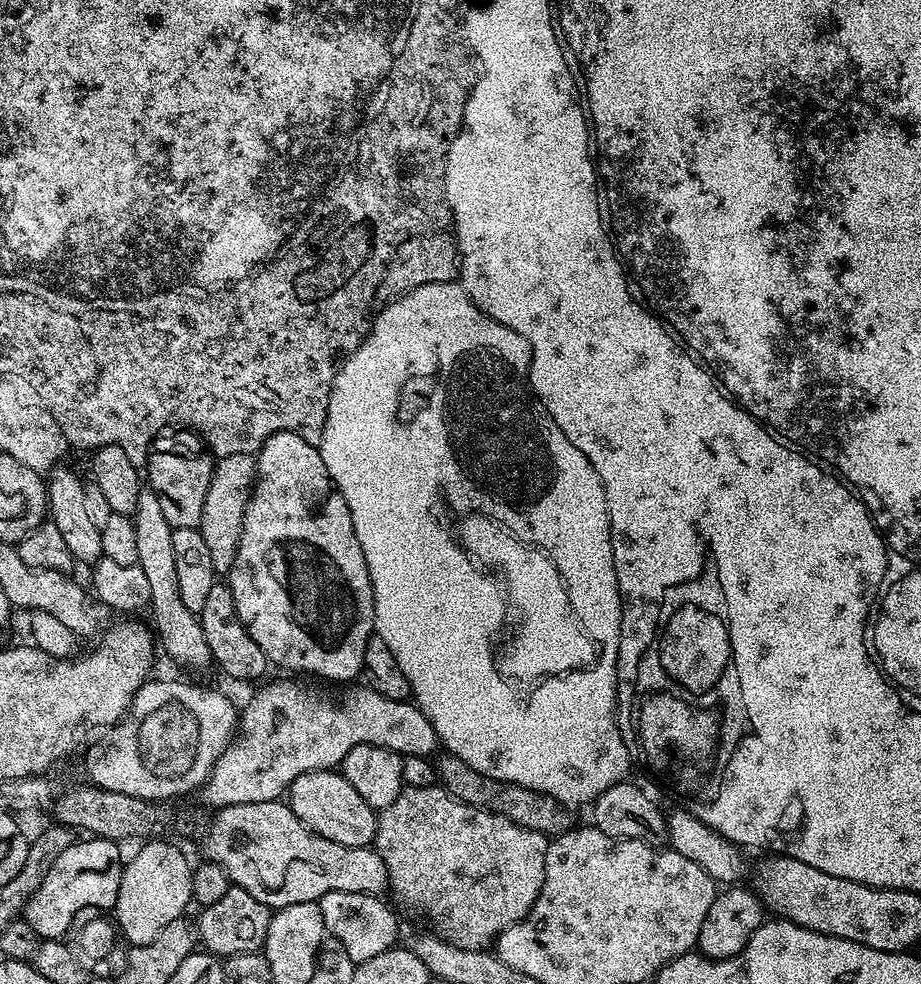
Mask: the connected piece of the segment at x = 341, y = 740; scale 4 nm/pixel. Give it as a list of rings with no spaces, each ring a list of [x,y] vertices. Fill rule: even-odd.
[[[288,680],[265,683],[262,686],[262,694],[264,714],[260,706],[260,728],[252,730],[248,738],[237,735],[212,767],[212,773],[208,775],[208,778],[214,780],[234,780],[228,786],[228,792],[236,792],[236,798],[239,803],[242,798],[242,804],[249,804],[252,798],[260,798],[260,792],[266,802],[281,799],[294,782],[294,778],[298,778],[298,774],[335,769],[343,765],[346,754],[350,754],[350,750],[354,750],[354,746],[359,744],[388,748],[402,758],[432,758],[441,747],[434,726],[415,703],[382,698],[382,694],[367,686],[350,689],[341,698],[340,704],[335,704],[334,701],[327,700],[326,697],[319,696],[300,684],[291,684]],[[274,710],[282,710],[282,716],[278,714],[278,726]],[[244,764],[262,764],[262,784],[254,780],[256,776],[250,778],[244,774]]]

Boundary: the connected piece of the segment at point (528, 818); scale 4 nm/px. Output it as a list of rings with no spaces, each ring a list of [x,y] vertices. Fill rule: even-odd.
[[[451,754],[437,755],[434,763],[439,787],[445,788],[451,796],[470,806],[484,808],[487,812],[498,814],[518,826],[543,832],[549,838],[558,837],[574,826],[573,809],[567,804],[559,804],[553,796],[535,792],[526,786],[502,782],[498,778],[490,778],[486,774],[478,774],[478,770],[474,766],[470,766],[462,758]]]

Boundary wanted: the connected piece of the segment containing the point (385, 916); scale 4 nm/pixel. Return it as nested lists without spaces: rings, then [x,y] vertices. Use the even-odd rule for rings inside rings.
[[[331,892],[330,894],[326,894],[319,900],[320,905],[320,913],[322,914],[322,918],[324,919],[324,931],[327,933],[329,937],[332,936],[336,939],[335,943],[346,950],[346,954],[350,959],[352,959],[353,965],[361,964],[362,962],[366,962],[366,958],[375,958],[377,954],[382,954],[386,950],[390,950],[397,943],[396,935],[400,932],[400,924],[396,921],[396,916],[391,912],[390,909],[387,908],[386,905],[383,904],[383,899],[380,896],[371,896],[370,894],[366,894],[365,892]]]

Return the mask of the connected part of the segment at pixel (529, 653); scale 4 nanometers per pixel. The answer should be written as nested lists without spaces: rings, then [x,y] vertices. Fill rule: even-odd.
[[[468,514],[463,519],[458,526],[458,536],[468,534],[468,540],[460,542],[460,547],[469,556],[504,568],[504,576],[508,576],[508,584],[512,584],[512,596],[516,596],[516,604],[524,608],[524,628],[520,628],[520,636],[516,636],[516,648],[504,656],[508,681],[516,684],[516,680],[528,680],[528,684],[532,684],[532,680],[575,674],[592,667],[598,655],[596,645],[572,612],[564,580],[552,559],[539,548],[516,539],[505,525],[488,516]]]

